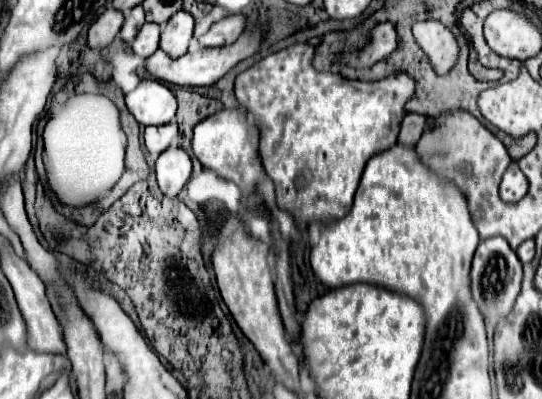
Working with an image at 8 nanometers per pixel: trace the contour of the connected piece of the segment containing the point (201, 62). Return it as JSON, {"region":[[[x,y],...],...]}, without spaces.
{"region":[[[255,26],[247,32],[243,32],[231,46],[223,46],[223,48],[207,48],[203,50],[203,54],[199,50],[195,52],[187,52],[185,56],[173,60],[169,58],[163,50],[157,50],[153,56],[147,58],[147,70],[157,76],[163,82],[175,84],[175,86],[211,86],[217,80],[221,80],[233,66],[237,66],[239,62],[243,62],[245,58],[251,58],[259,52],[259,34],[263,34],[261,26]]]}

